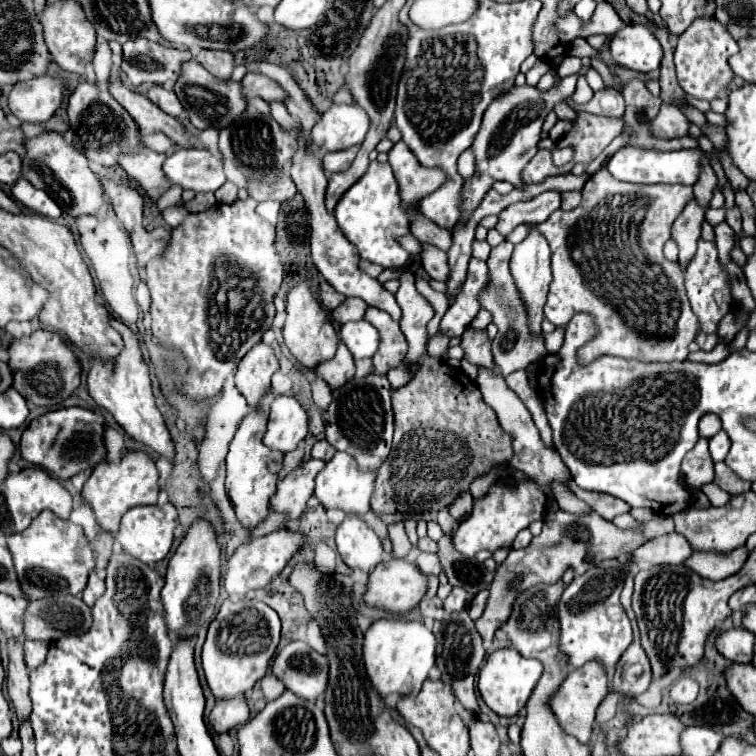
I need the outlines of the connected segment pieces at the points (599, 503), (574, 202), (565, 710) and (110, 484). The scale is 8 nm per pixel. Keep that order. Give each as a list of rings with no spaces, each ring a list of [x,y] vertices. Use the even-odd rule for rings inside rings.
[[[569,482],[569,488],[571,492],[581,498],[583,502],[587,502],[599,516],[603,516],[605,520],[613,520],[615,516],[619,514],[625,514],[631,510],[629,504],[625,504],[623,500],[615,498],[615,496],[609,496],[609,494],[603,494],[603,492],[587,492],[587,490],[581,490],[577,484]]]
[[[563,192],[561,194],[563,200],[561,200],[561,210],[573,210],[579,206],[581,202],[581,192]]]
[[[589,660],[589,664],[583,664],[581,668],[575,668],[567,680],[561,684],[559,692],[551,698],[551,710],[555,712],[561,728],[571,734],[577,736],[579,742],[587,744],[591,738],[591,730],[593,730],[593,720],[595,720],[595,712],[597,706],[601,704],[601,700],[607,694],[607,672],[605,668],[601,668],[601,664],[597,664],[595,660]]]
[[[127,450],[117,464],[115,462],[101,462],[101,464],[97,464],[97,468],[93,468],[89,480],[85,482],[81,494],[93,506],[93,510],[97,514],[97,524],[103,530],[107,530],[107,532],[117,532],[119,530],[119,522],[121,522],[123,514],[129,508],[139,506],[139,504],[157,504],[157,496],[161,492],[157,480],[159,480],[159,472],[157,472],[157,466],[155,466],[153,458],[147,452],[143,452],[143,450]]]

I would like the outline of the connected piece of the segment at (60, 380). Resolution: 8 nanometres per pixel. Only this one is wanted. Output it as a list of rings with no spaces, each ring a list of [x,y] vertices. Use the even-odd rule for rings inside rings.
[[[35,330],[27,336],[13,338],[9,344],[9,368],[13,372],[13,388],[17,388],[25,400],[49,410],[59,408],[81,382],[81,364],[77,356],[65,340],[51,330]]]

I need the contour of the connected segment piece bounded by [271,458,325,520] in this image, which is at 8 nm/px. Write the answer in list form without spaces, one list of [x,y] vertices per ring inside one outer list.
[[[309,458],[301,466],[297,466],[277,484],[277,494],[271,500],[271,508],[279,514],[287,514],[291,520],[301,518],[307,500],[313,496],[315,476],[323,466],[325,462],[315,458]]]

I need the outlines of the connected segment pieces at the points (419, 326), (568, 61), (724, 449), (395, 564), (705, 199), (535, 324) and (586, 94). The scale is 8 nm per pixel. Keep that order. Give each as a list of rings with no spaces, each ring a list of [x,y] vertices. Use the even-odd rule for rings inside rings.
[[[405,271],[401,275],[399,292],[395,294],[395,298],[403,310],[403,318],[399,324],[409,342],[409,352],[405,356],[405,362],[411,366],[417,366],[427,346],[425,326],[435,312],[433,312],[433,306],[417,292],[412,272]]]
[[[567,56],[563,62],[561,62],[561,78],[563,76],[567,76],[567,74],[577,74],[579,70],[581,70],[581,66],[583,66],[583,62],[581,62],[581,58],[575,58],[575,56]]]
[[[723,430],[719,434],[715,434],[713,438],[709,438],[709,452],[715,462],[725,460],[725,456],[729,454],[729,448],[731,448],[731,440]]]
[[[391,558],[387,562],[377,564],[377,568],[373,568],[373,572],[369,574],[369,584],[367,584],[367,592],[363,594],[363,600],[367,606],[385,610],[395,616],[405,616],[421,602],[425,592],[427,592],[427,576],[409,560]]]
[[[709,162],[707,164],[703,164],[703,172],[701,172],[701,176],[699,176],[699,182],[693,186],[693,190],[695,190],[695,198],[697,198],[697,202],[701,202],[701,206],[707,210],[709,208],[709,202],[711,202],[711,198],[713,198],[713,190],[718,184],[718,178],[711,166],[709,166]]]
[[[529,232],[529,236],[515,246],[513,256],[511,256],[511,274],[517,282],[517,288],[521,288],[519,292],[525,300],[527,314],[529,314],[529,326],[531,326],[533,332],[541,332],[543,306],[545,306],[545,300],[547,300],[549,280],[551,280],[549,264],[551,264],[551,250],[549,250],[545,236],[539,236],[539,232]]]
[[[581,74],[581,76],[579,76],[579,80],[577,80],[577,90],[573,92],[571,100],[576,104],[585,104],[585,102],[589,102],[591,98],[593,98],[593,90],[589,88],[589,84],[587,84],[585,76]]]

